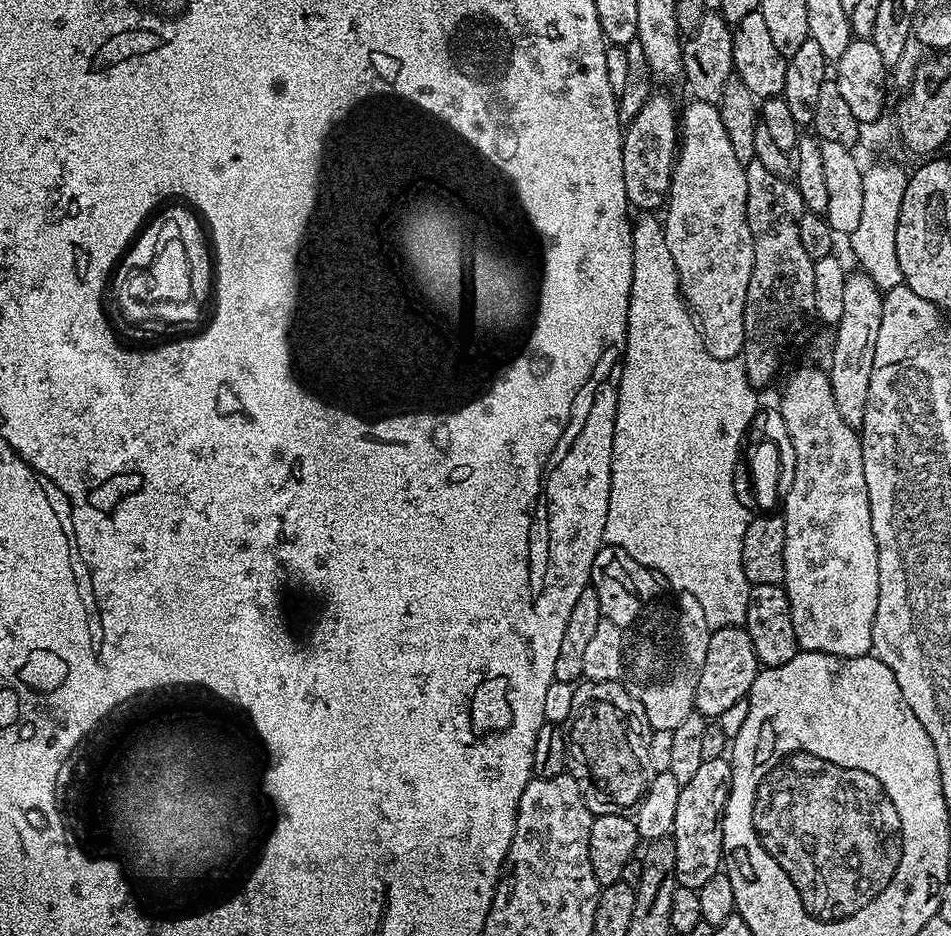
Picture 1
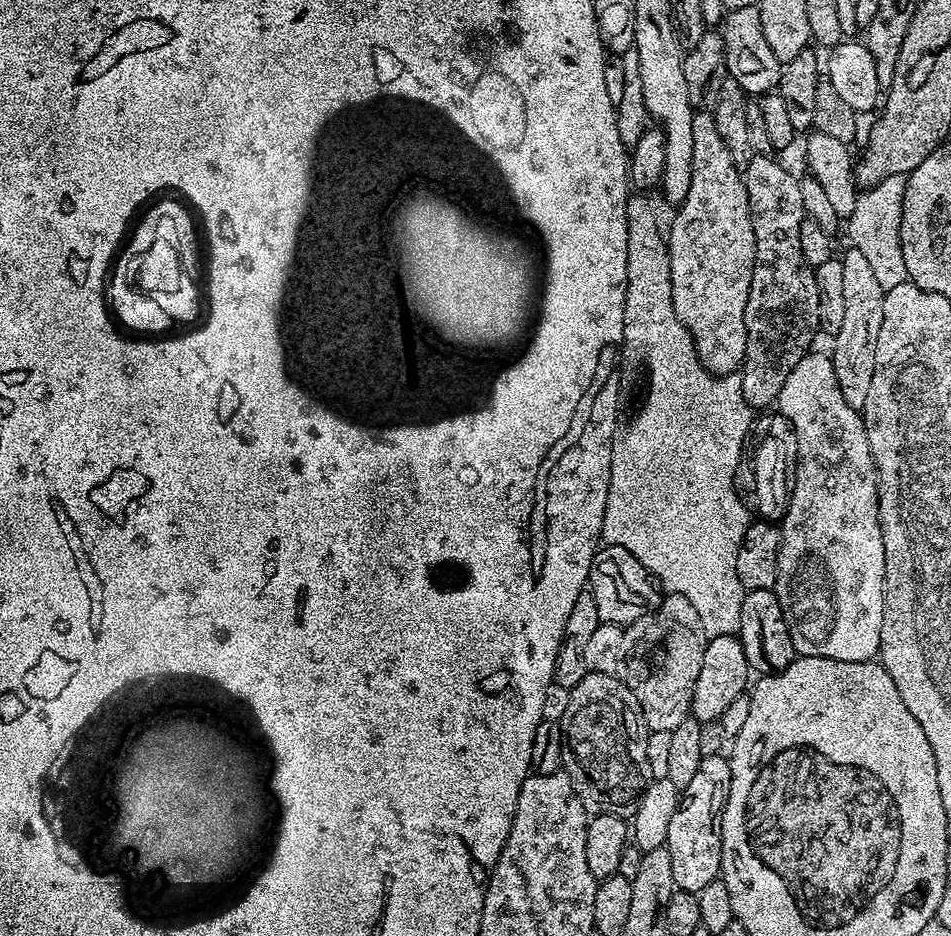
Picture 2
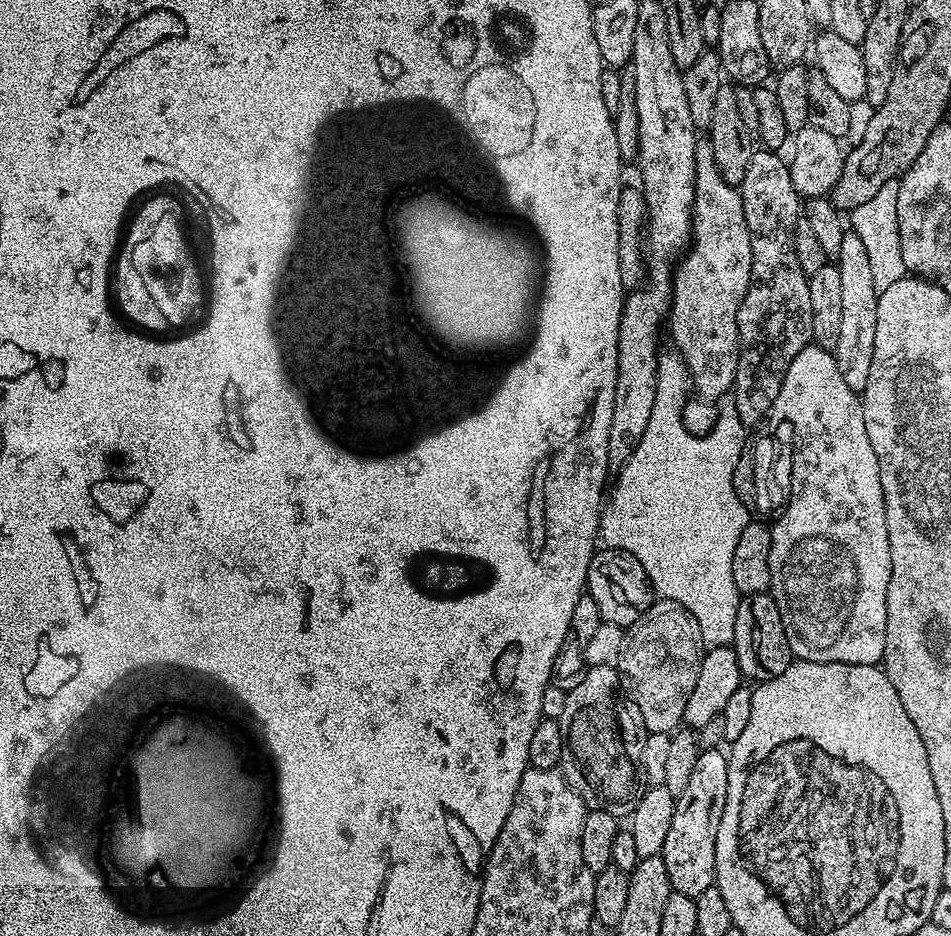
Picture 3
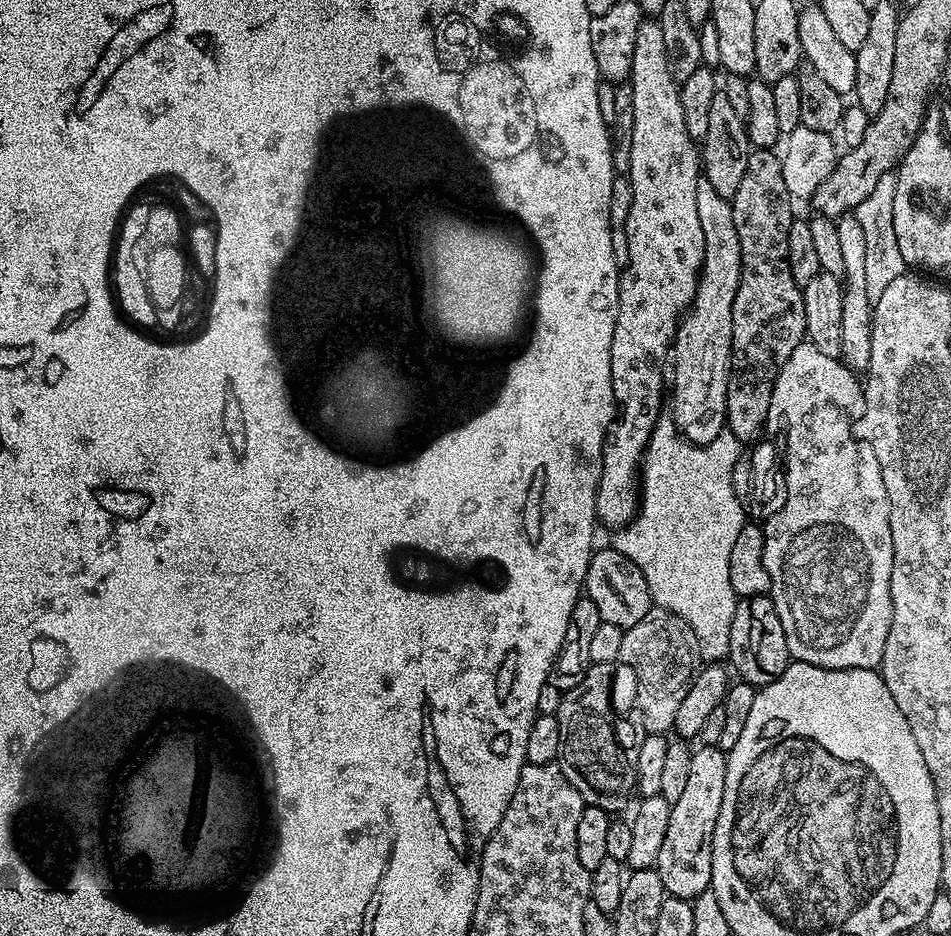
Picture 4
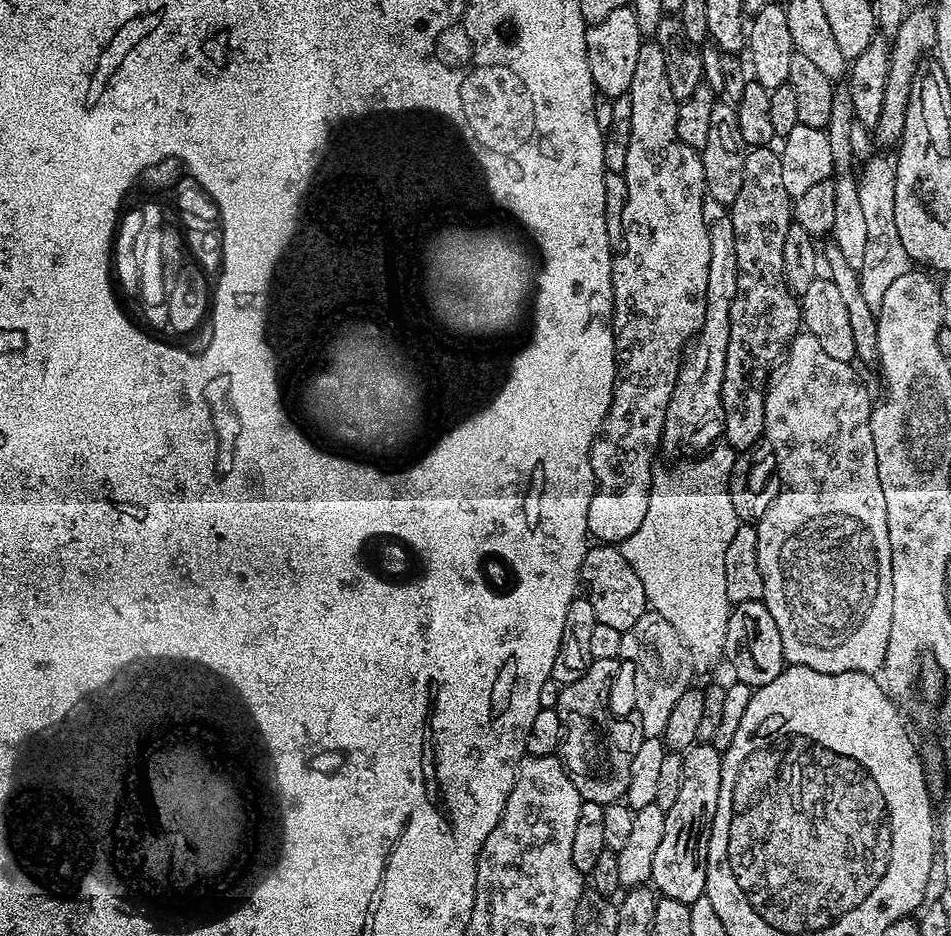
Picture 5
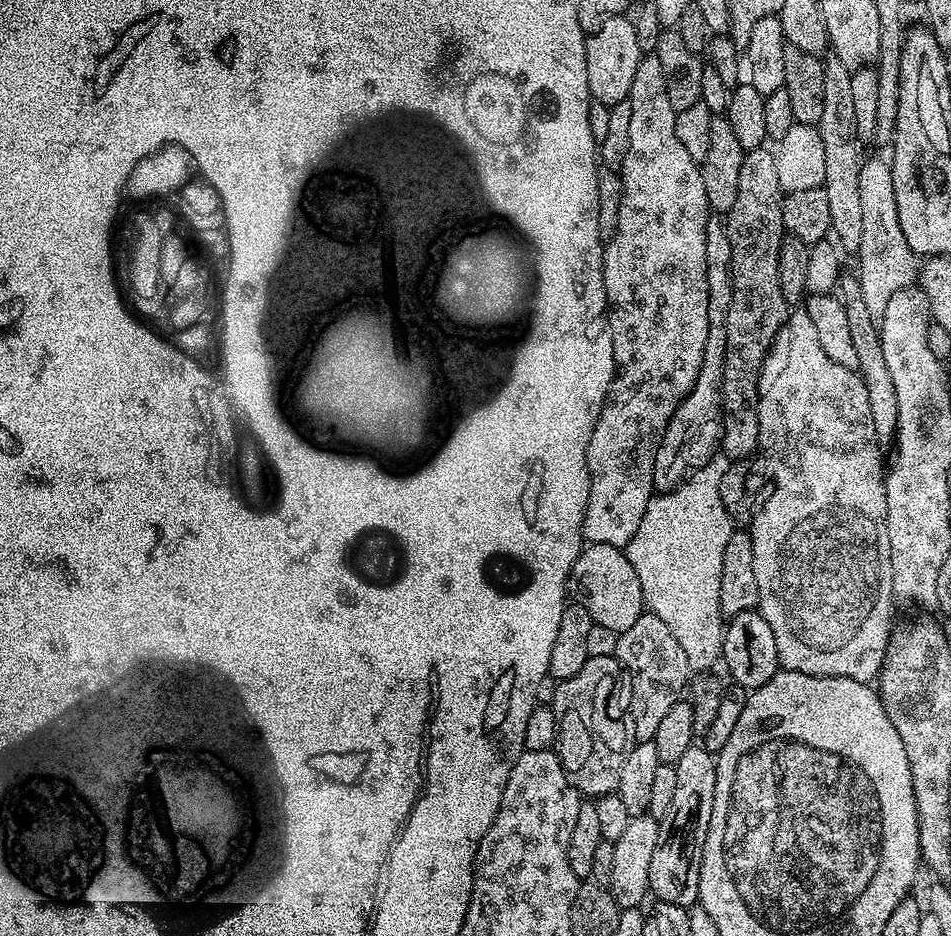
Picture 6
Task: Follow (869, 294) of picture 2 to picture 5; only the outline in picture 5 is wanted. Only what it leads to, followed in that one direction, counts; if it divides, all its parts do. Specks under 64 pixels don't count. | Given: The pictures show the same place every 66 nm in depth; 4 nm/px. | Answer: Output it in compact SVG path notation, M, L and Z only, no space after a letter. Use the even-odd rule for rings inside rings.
M837 87L833 98L830 122L826 129L830 138L830 154L834 154L832 167L836 175L834 180L834 226L830 233L830 240L831 243L838 246L838 250L842 250L846 262L850 262L850 266L859 269L866 254L866 221L858 199L858 183L853 177L851 180L850 177L844 176L852 168L852 124L854 128L857 118L854 114L854 102L850 102L847 87Z

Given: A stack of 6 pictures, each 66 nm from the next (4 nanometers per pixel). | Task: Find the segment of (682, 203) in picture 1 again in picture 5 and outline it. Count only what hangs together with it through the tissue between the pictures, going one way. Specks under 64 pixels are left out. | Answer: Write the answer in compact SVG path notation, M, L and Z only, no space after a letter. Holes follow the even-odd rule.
M705 199L702 206L702 218L706 222L706 230L710 234L710 278L706 282L706 310L705 318L702 326L698 330L698 334L688 345L680 362L680 373L676 379L674 386L674 394L670 394L670 406L666 406L666 422L664 423L664 438L662 441L663 451L669 452L670 455L676 456L672 458L692 458L697 454L703 454L713 447L723 437L724 434L724 411L722 410L722 378L726 374L726 346L730 343L730 306L734 302L734 294L738 286L738 254L734 250L734 222L729 205L722 202L714 202L710 199Z

